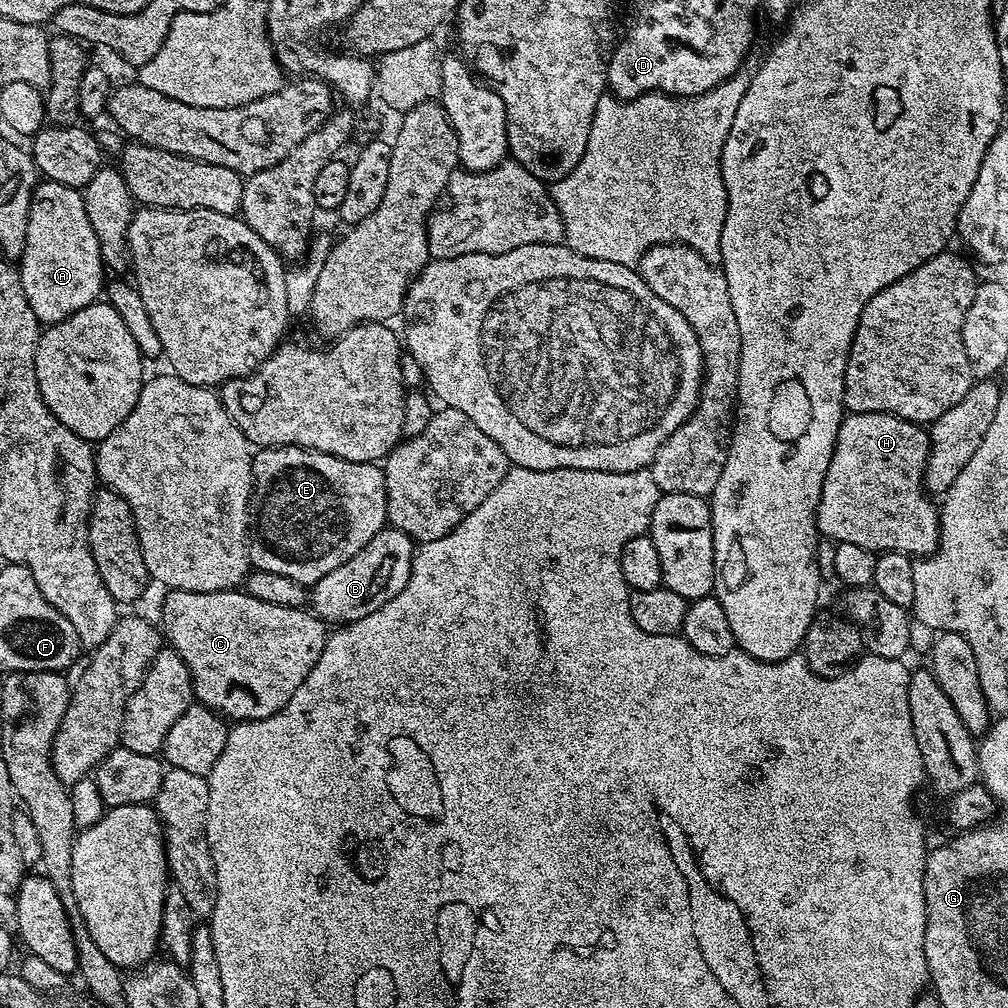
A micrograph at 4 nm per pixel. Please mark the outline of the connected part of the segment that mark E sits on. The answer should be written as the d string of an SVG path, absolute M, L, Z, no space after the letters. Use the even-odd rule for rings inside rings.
M284 444L281 448L260 448L252 462L254 481L254 535L248 546L253 569L286 574L294 582L311 586L342 562L350 562L388 524L388 495L384 469L379 463L359 464L309 448Z

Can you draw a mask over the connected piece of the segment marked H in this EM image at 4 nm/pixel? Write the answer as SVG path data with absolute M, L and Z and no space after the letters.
M854 412L840 423L834 454L822 482L822 494L816 511L816 530L836 544L854 542L875 552L906 552L913 558L927 558L940 540L940 514L933 497L924 487L928 461L928 432L888 412Z

